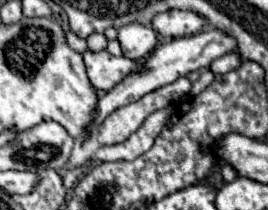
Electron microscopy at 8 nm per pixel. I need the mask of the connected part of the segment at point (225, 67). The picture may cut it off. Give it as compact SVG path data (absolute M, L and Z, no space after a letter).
M230 52L230 54L224 54L224 56L220 56L220 58L216 58L216 60L212 60L210 62L210 66L208 66L208 70L212 70L214 74L224 74L224 72L230 72L232 68L236 68L236 66L240 66L240 56L234 52Z

